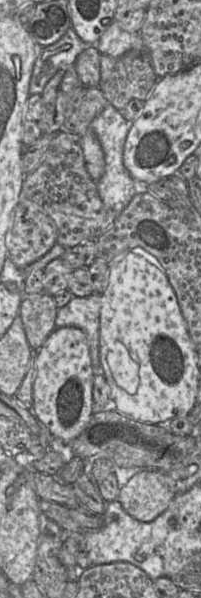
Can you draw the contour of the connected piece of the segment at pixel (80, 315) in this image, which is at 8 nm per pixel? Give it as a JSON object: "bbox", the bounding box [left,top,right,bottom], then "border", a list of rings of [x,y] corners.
{"bbox":[55,293,103,375],"border":[[[93,293],[88,297],[73,297],[62,308],[58,308],[55,327],[77,327],[84,331],[87,337],[92,370],[94,375],[103,374],[100,361],[99,329],[102,297]]]}

